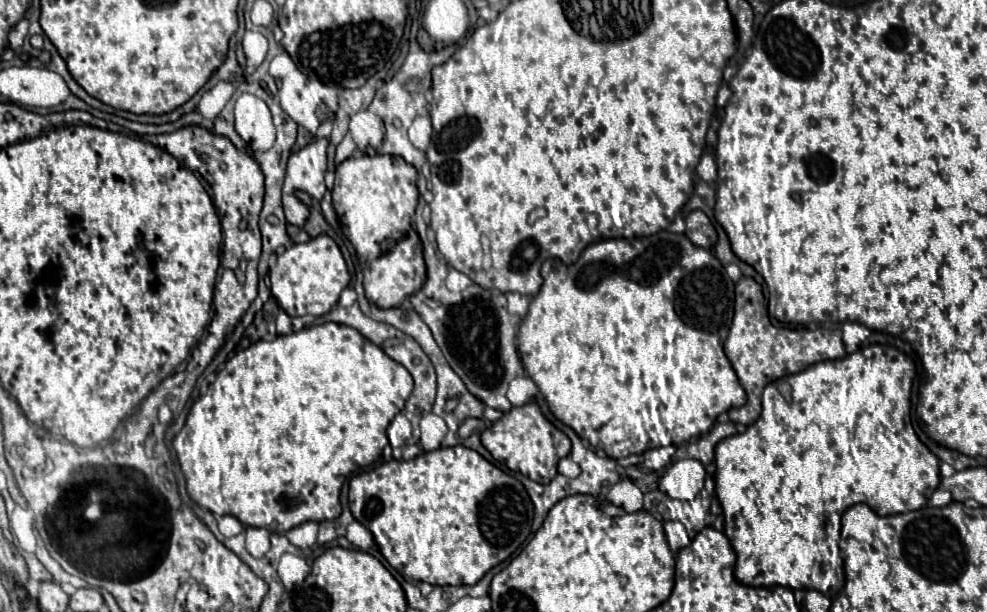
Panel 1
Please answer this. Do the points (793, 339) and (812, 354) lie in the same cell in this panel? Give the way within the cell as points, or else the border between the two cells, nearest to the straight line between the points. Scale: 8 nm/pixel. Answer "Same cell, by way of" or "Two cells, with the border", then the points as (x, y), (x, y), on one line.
Same cell, by way of (802, 358)

